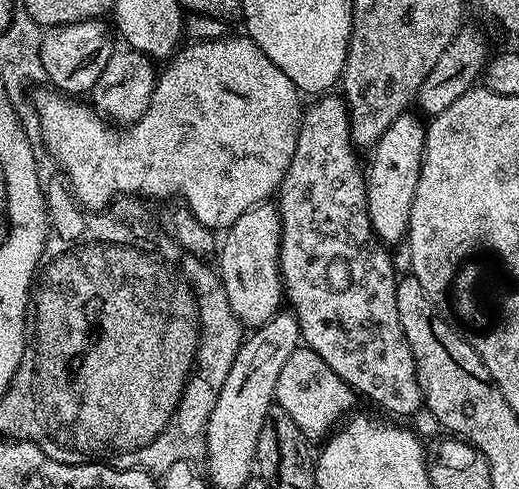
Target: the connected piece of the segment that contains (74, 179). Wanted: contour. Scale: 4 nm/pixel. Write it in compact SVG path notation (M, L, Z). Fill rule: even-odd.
M226 35L214 41L195 41L186 44L184 47L178 48L166 65L169 66L165 70L163 68L160 70L157 85L153 88L151 95L151 103L147 107L143 119L139 119L134 125L124 127L118 127L106 121L92 104L85 102L84 105L81 102L84 100L74 99L52 87L41 87L45 89L39 90L37 94L34 92L31 100L35 111L39 113L39 123L45 144L44 152L61 166L61 171L67 178L67 184L73 197L87 210L103 210L122 195L132 195L137 199L144 199L143 197L180 199L195 215L195 219L199 219L199 223L203 223L214 231L228 230L229 226L235 223L235 219L239 219L239 215L251 211L251 207L266 204L281 186L283 175L291 163L291 155L295 155L295 143L303 116L302 94L298 92L291 79L260 50L254 41L245 35L241 35L241 37Z

